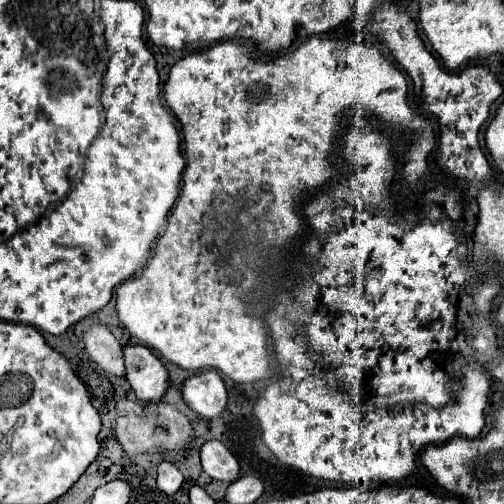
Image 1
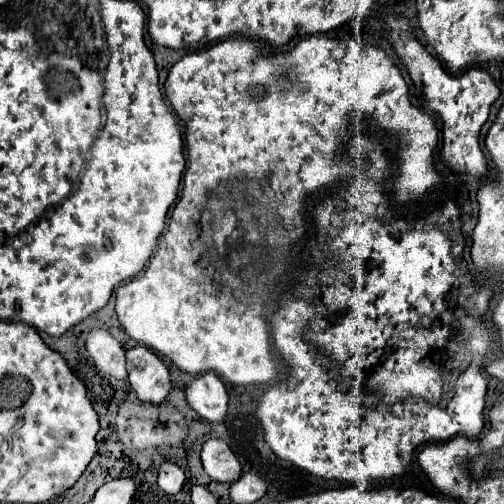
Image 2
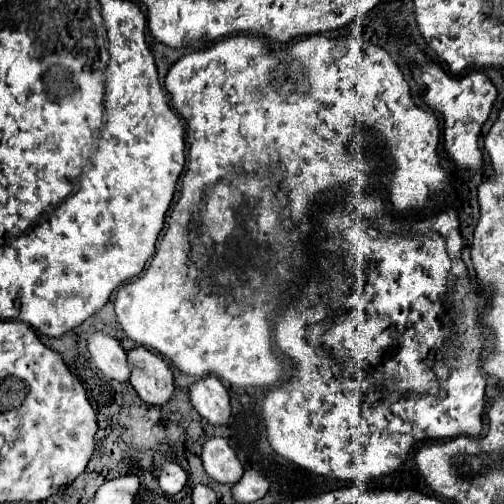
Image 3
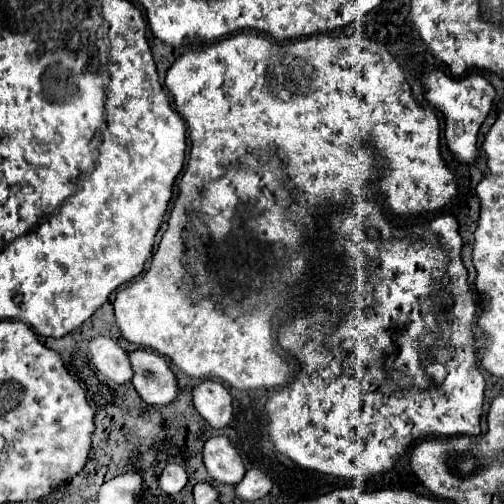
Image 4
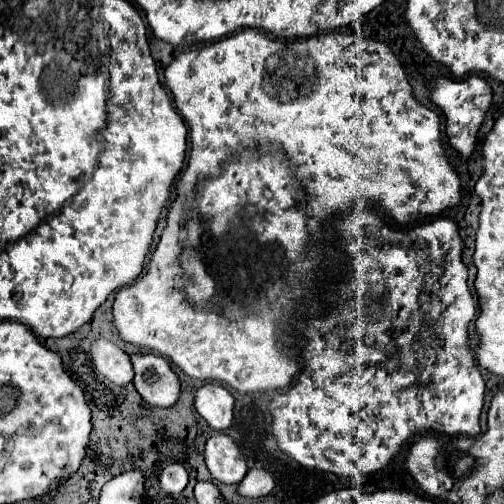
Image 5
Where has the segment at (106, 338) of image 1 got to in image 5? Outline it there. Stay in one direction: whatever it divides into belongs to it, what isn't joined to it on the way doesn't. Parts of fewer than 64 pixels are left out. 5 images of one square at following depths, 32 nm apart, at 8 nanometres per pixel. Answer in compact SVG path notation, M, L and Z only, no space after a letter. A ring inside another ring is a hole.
M96 340L92 344L92 362L116 386L128 386L134 378L130 356L110 340Z

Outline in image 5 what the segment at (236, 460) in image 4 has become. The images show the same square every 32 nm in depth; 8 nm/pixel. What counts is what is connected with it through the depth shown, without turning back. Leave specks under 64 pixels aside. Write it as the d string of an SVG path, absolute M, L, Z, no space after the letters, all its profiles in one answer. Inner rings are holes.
M228 434L208 438L204 456L212 478L222 484L238 484L248 472L244 454Z

